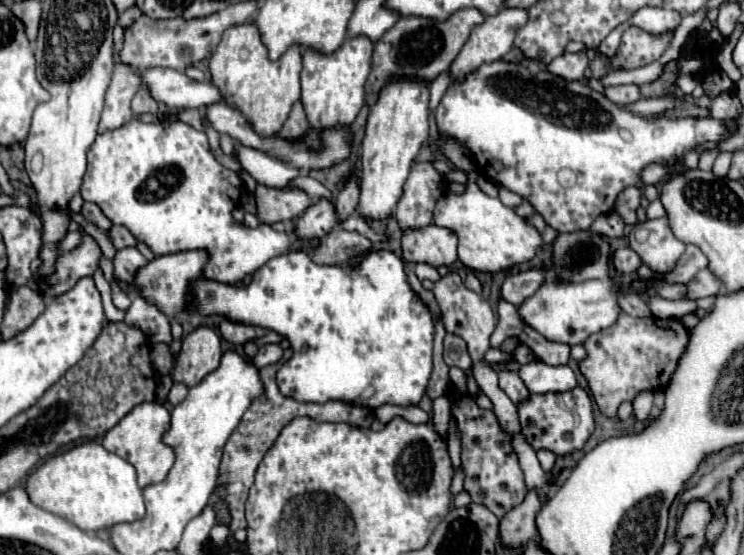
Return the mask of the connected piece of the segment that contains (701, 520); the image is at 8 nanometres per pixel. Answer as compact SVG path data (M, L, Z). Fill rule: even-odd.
M693 500L685 508L677 530L683 530L683 534L703 534L703 526L707 526L707 514L711 514L711 506L701 500Z

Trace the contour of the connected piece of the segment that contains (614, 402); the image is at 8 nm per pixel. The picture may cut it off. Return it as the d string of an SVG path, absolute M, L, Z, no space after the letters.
M623 314L615 326L593 334L585 342L587 358L579 362L579 368L589 382L599 410L605 416L615 416L619 404L633 400L639 390L661 390L667 386L687 342L689 332L675 318L633 318L629 314Z

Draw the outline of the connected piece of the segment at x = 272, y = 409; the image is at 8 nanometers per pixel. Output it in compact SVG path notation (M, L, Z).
M287 350L283 354L283 358L277 362L277 364L271 364L271 366L265 366L261 368L261 378L263 378L263 384L267 386L267 394L255 398L255 402L249 406L249 410L243 414L237 430L231 434L231 438L227 440L225 448L223 448L223 460L221 460L221 470L219 470L219 480L217 480L217 488L215 488L215 494L227 502L227 508L229 508L229 514L231 514L231 522L229 522L229 528L231 530L237 530L237 528L246 528L247 522L245 518L245 504L247 501L247 494L249 494L249 488L253 484L253 474L259 466L259 462L263 460L265 452L271 448L271 444L275 442L275 438L279 436L279 430L291 422L293 418L297 416L311 416L311 420L317 420L317 422L347 422L351 426L359 426L359 428L369 428L371 422L373 422L373 412L369 414L369 408L361 408L361 406L351 406L351 404L345 404L345 402L325 402L325 404L307 404L307 402L297 402L293 398L287 398L279 392L277 384L275 384L275 374L277 370L281 368L281 364L285 364L287 360L291 358L291 350Z

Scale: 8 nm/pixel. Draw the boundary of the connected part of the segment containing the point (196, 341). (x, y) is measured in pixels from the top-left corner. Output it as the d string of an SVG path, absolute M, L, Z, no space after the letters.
M197 328L183 338L183 348L173 368L173 380L185 386L199 384L209 372L219 366L221 338L211 328Z

